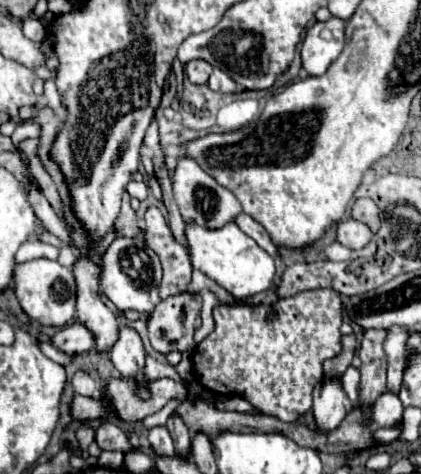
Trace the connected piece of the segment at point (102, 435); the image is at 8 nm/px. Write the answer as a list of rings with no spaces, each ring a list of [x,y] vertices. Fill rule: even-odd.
[[[102,422],[96,430],[96,444],[100,450],[118,450],[118,452],[130,452],[132,444],[126,436],[126,432],[116,426],[114,422]]]

